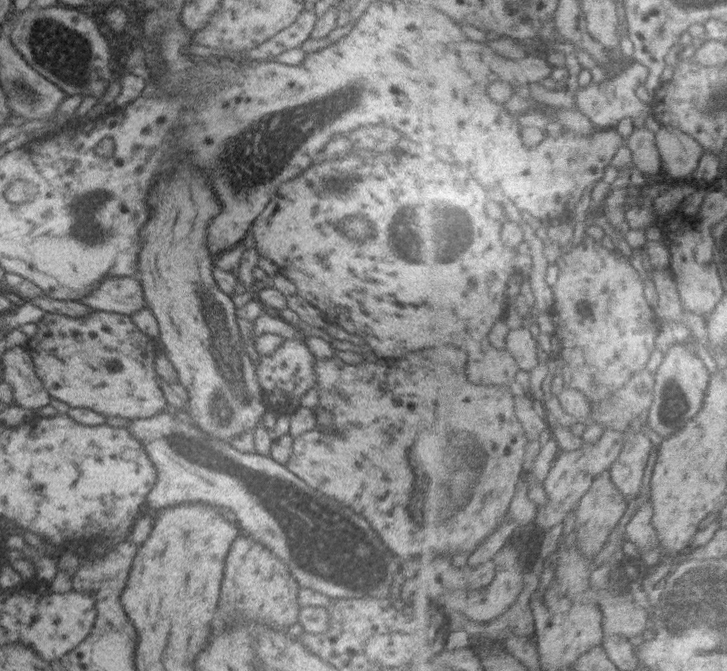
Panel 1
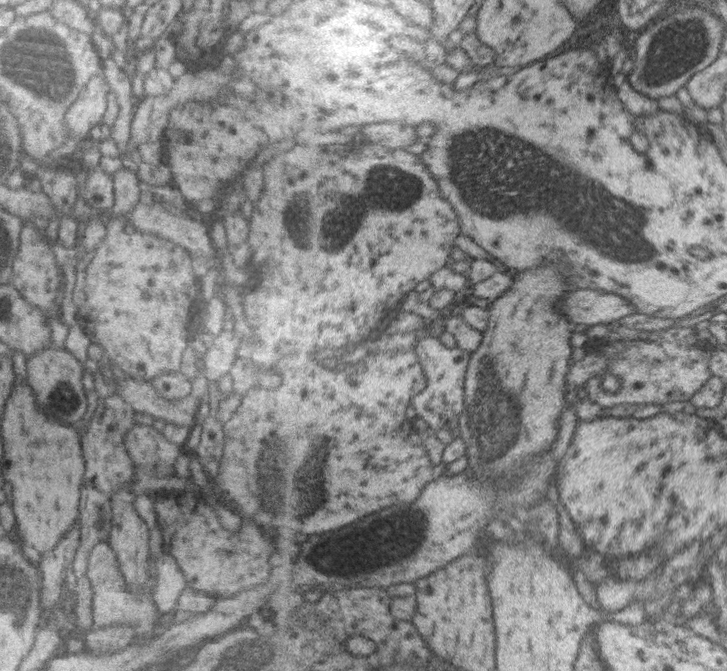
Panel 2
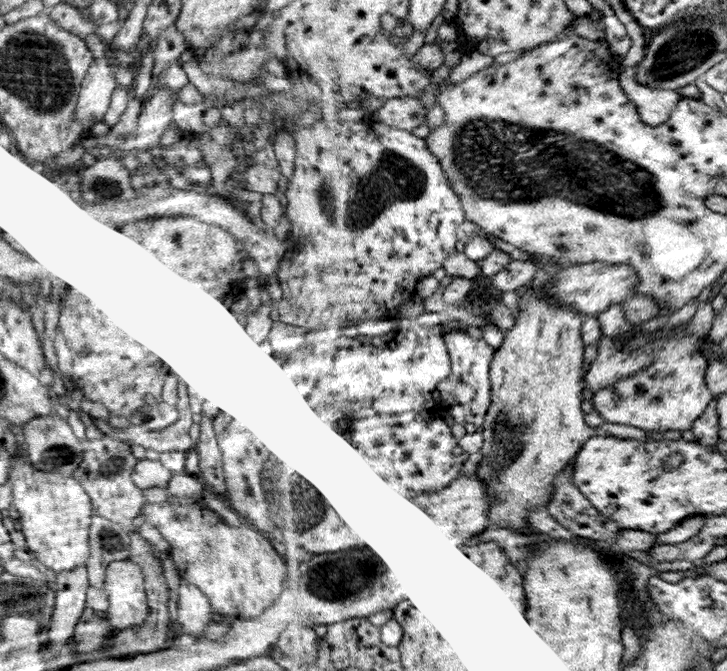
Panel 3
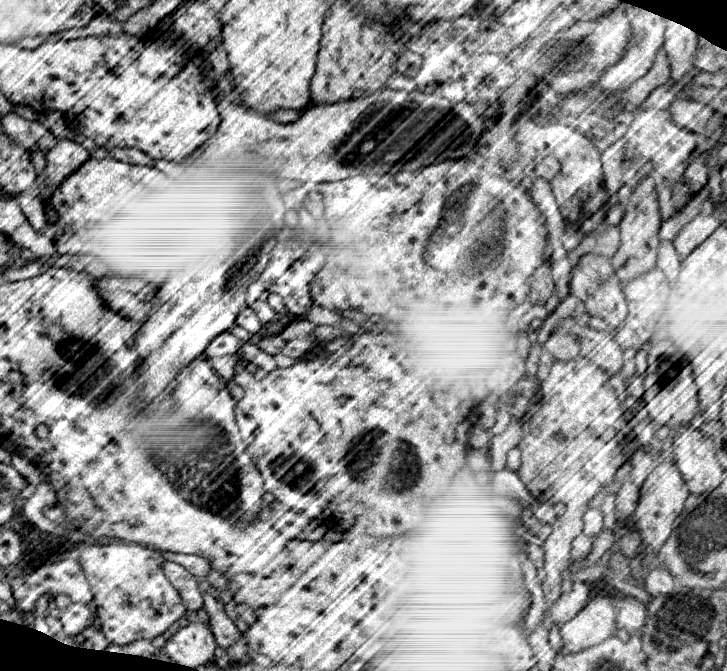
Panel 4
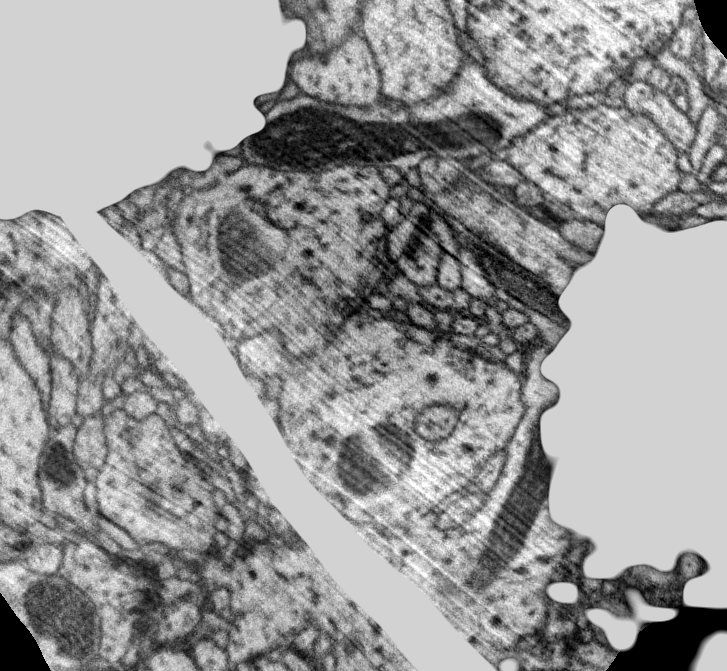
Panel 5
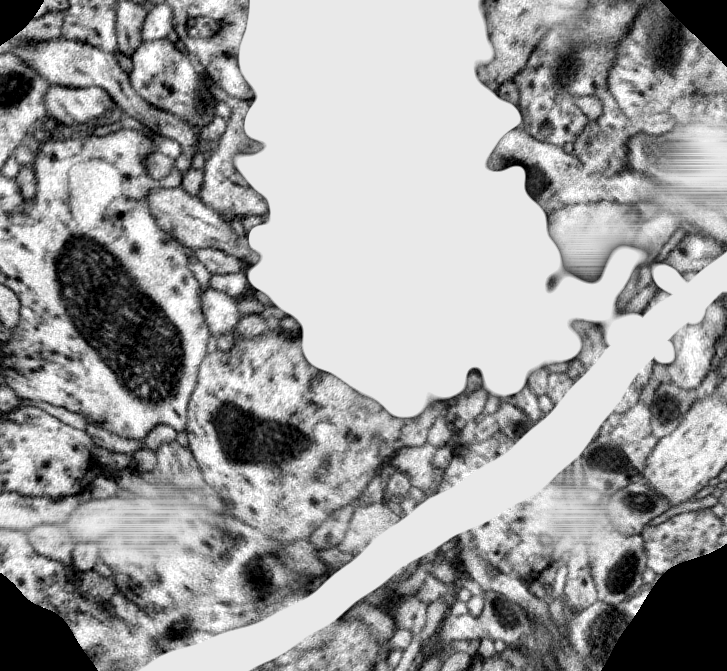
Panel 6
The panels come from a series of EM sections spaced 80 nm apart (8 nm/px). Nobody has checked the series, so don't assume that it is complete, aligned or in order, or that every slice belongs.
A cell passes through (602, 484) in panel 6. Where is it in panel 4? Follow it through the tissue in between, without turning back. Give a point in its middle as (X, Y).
(649, 297)

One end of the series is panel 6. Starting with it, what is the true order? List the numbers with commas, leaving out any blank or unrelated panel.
6, 3, 2, 4, 1, 5

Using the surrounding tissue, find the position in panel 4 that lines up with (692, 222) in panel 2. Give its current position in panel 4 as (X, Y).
(17, 363)

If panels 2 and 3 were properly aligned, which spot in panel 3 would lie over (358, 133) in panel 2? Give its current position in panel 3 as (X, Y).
(366, 112)

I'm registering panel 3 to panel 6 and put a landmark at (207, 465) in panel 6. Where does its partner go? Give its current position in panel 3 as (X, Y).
(396, 135)

